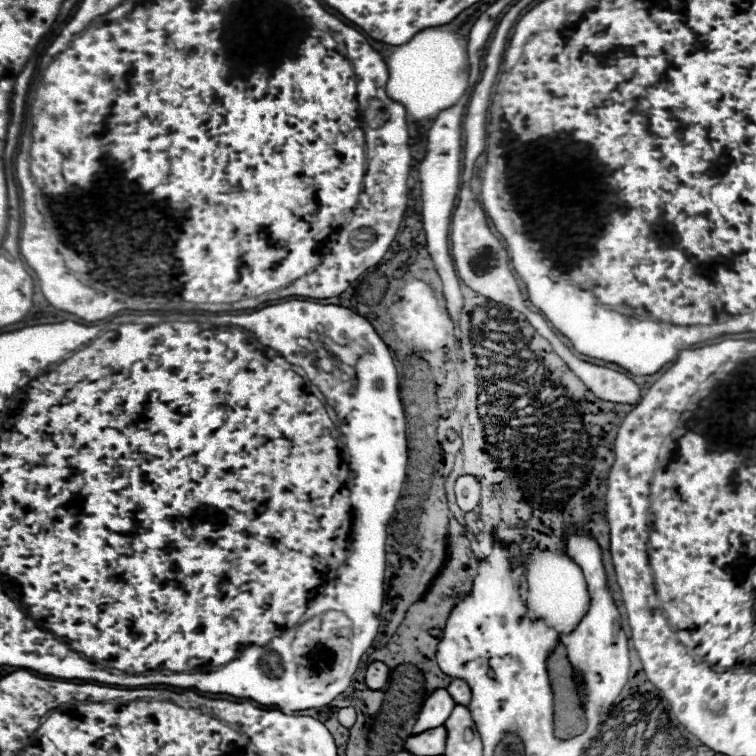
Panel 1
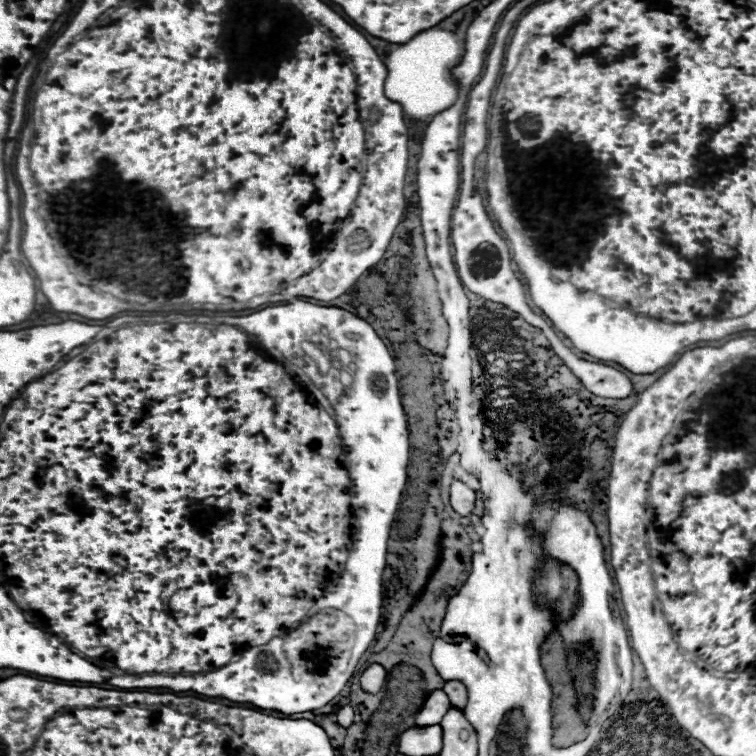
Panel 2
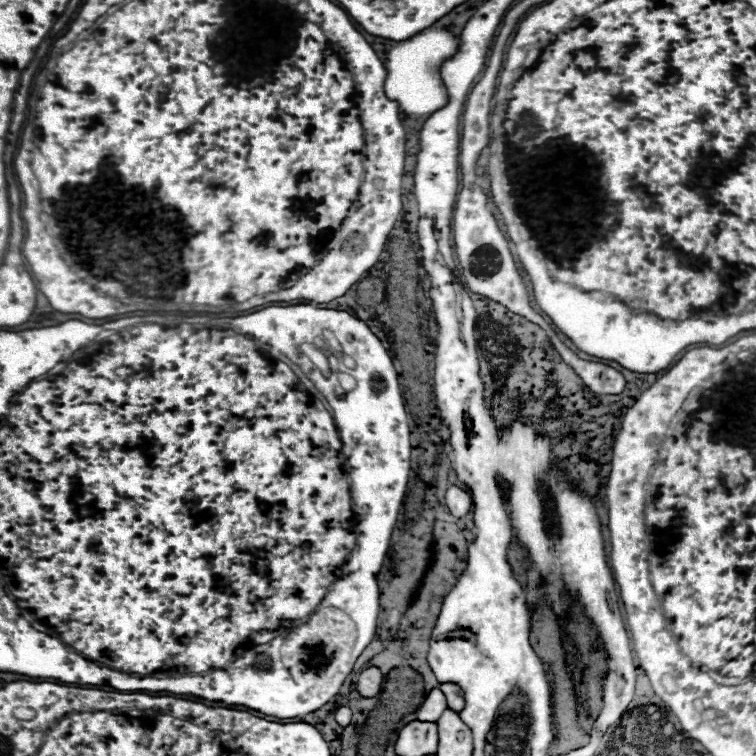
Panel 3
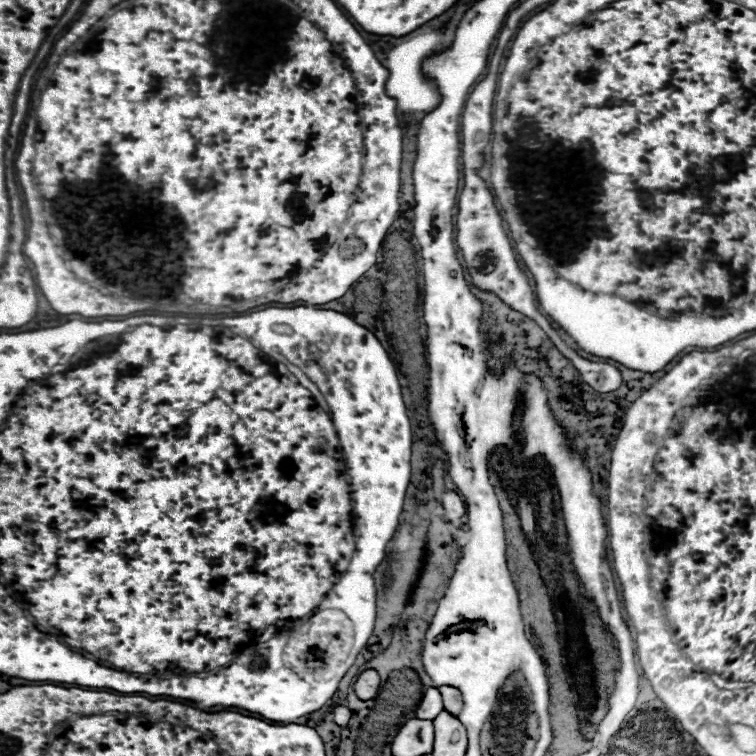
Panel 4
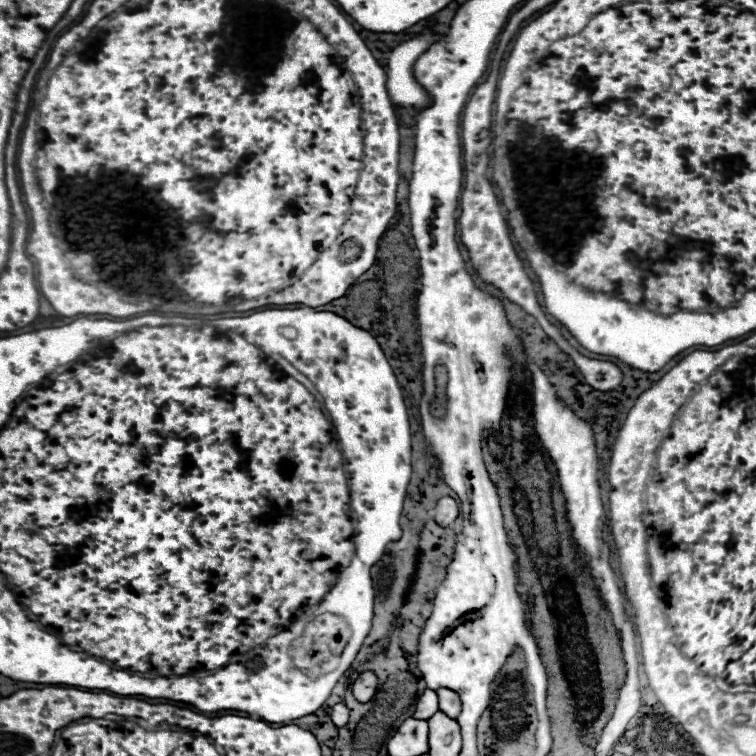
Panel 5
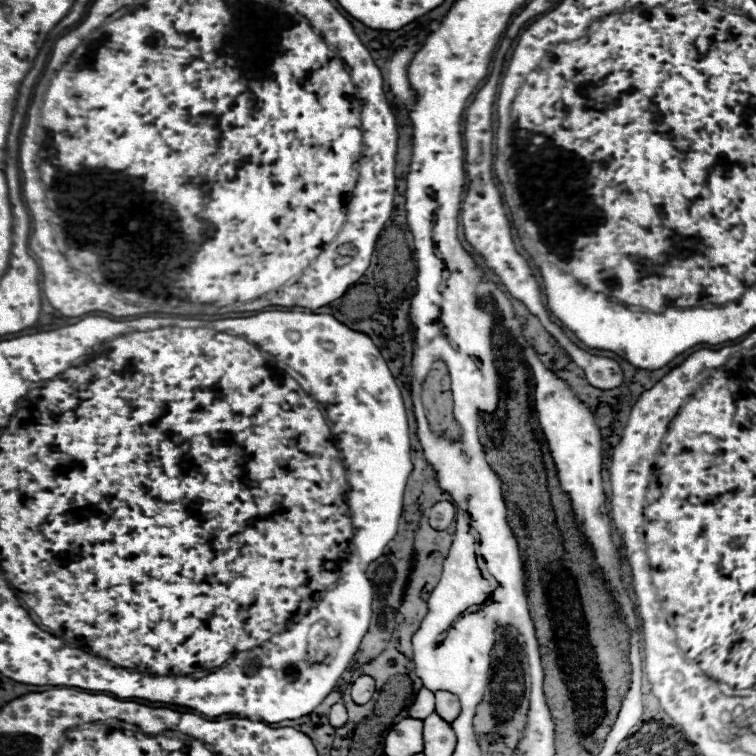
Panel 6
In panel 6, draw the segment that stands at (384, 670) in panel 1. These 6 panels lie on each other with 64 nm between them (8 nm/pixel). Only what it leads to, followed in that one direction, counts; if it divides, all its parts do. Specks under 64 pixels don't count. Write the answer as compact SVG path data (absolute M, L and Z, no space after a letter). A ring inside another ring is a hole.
M360 676L354 684L352 684L352 700L356 704L366 704L372 694L376 690L376 682L372 676Z

